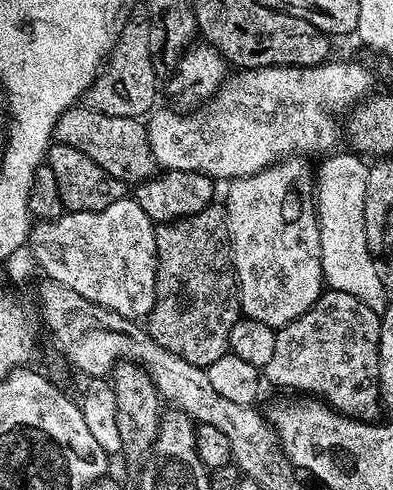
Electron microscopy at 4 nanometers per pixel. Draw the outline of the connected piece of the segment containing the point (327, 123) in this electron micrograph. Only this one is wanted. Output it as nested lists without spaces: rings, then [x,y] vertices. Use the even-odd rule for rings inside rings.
[[[264,65],[235,75],[212,97],[212,110],[206,107],[182,112],[168,107],[168,110],[157,108],[151,112],[146,123],[148,142],[159,168],[194,170],[218,181],[233,181],[260,173],[286,156],[322,155],[336,147],[337,116],[329,112],[325,108],[326,101],[304,83],[304,66]],[[275,108],[276,123],[264,119]]]

